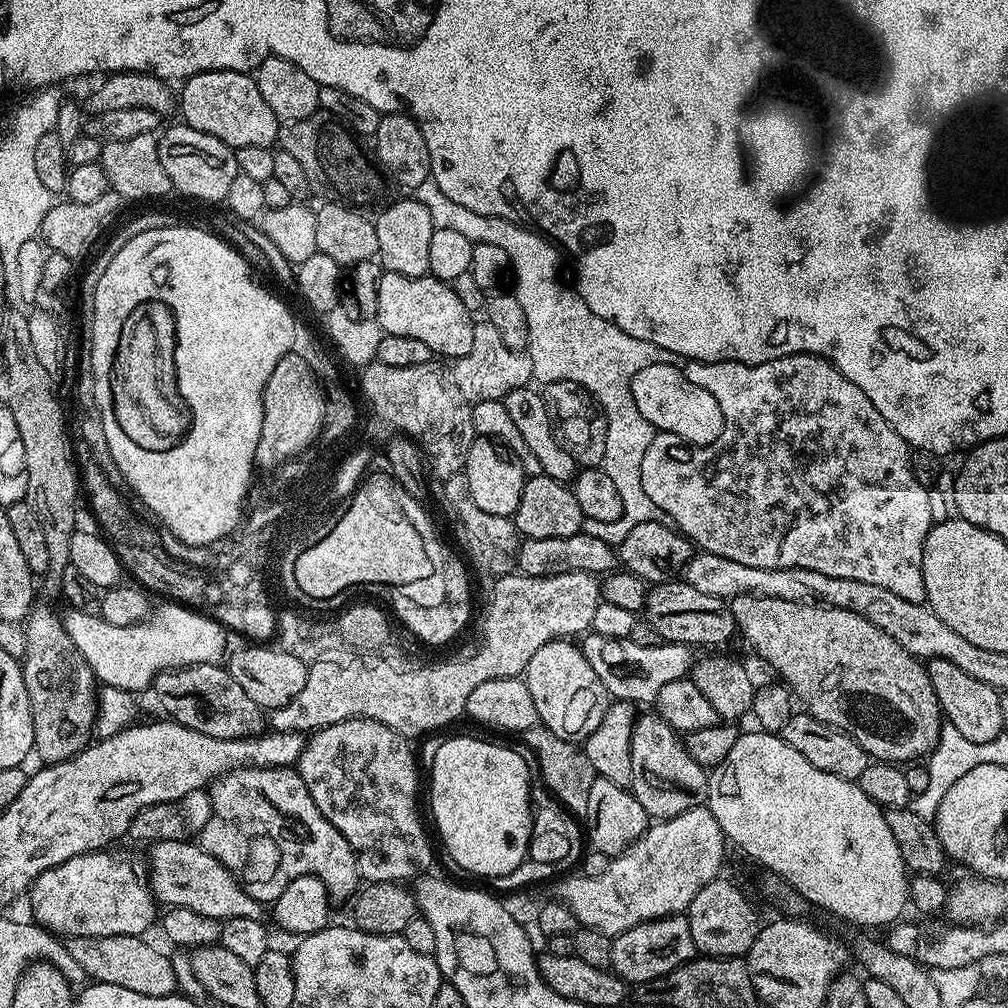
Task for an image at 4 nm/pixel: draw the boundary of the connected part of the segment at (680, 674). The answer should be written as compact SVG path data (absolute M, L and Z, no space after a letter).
M589 631L579 641L578 647L586 662L594 666L594 674L598 674L598 682L602 682L609 697L626 700L637 706L651 705L666 682L685 679L694 663L693 649L686 644L663 642L658 646L641 647L628 639L602 638L602 634L594 631Z

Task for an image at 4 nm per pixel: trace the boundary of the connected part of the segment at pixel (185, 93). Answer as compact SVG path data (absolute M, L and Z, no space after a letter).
M199 72L183 81L178 92L178 112L181 112L183 123L189 124L194 130L202 130L202 134L210 134L222 142L226 142L232 149L242 146L266 146L272 148L277 143L281 121L276 119L274 110L266 106L262 99L255 79L246 72Z

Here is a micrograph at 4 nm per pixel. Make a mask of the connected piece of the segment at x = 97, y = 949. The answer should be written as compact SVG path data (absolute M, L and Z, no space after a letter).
M69 936L66 940L71 957L78 962L89 981L110 986L123 986L134 990L134 994L147 996L170 996L178 985L169 953L159 952L152 944L147 944L144 936Z

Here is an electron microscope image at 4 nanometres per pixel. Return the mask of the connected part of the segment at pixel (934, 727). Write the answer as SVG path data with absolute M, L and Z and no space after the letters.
M736 596L730 607L739 635L744 635L749 646L781 676L777 677L799 703L804 703L801 705L808 715L853 736L876 762L916 762L932 751L940 737L942 713L934 686L930 686L928 669L894 642L886 630L878 630L874 622L866 622L850 610L786 602L782 598Z

